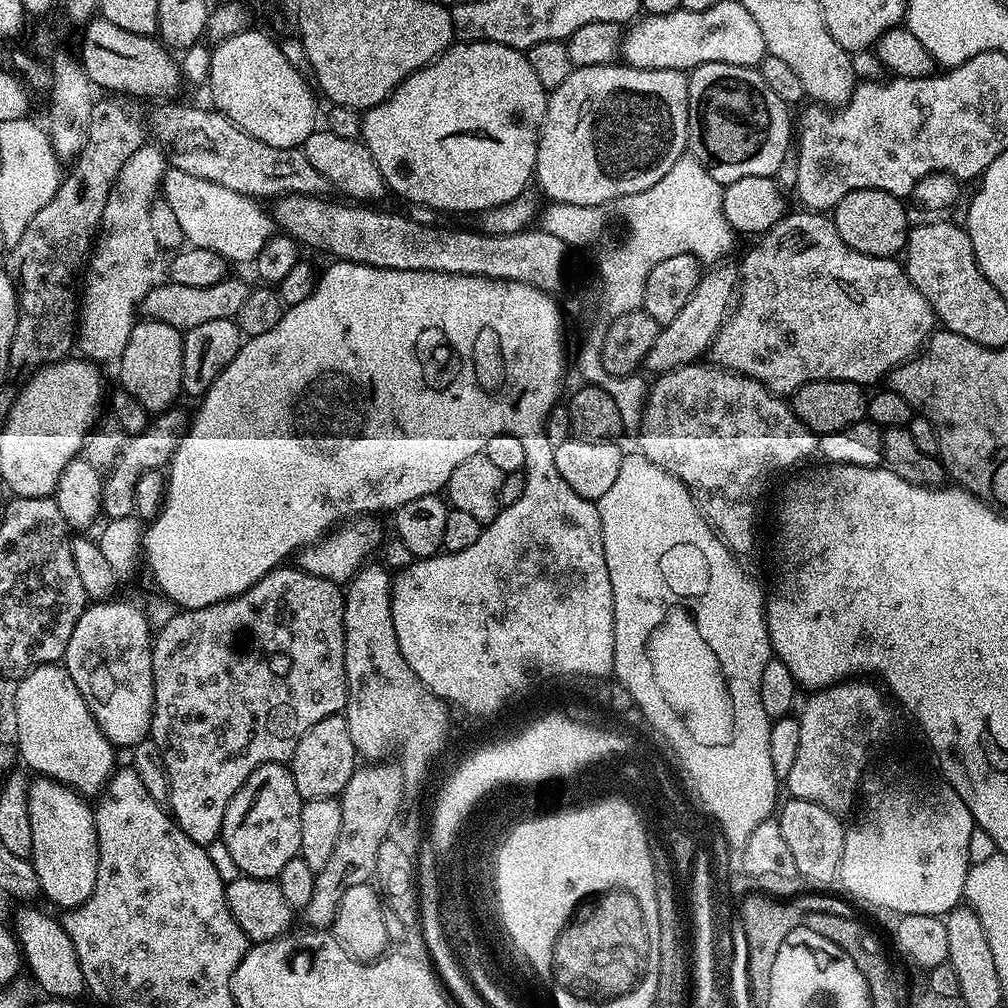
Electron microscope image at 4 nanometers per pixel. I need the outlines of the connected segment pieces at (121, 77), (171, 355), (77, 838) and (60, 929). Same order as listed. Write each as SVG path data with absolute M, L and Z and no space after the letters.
M103 18L89 20L83 32L84 46L78 52L78 59L97 89L125 92L128 96L145 96L151 102L175 97L172 95L182 83L181 65L156 36L130 34L130 30L122 30L122 26L114 26L114 22Z
M147 318L141 319L141 321L141 324L140 321L133 323L129 332L129 341L126 342L125 349L118 357L118 365L120 364L119 387L132 395L149 414L159 414L167 412L169 408L173 407L177 403L176 395L181 395L182 392L184 383L184 367L182 366L184 338L178 329L166 322Z
M41 775L35 779L28 786L30 834L34 834L30 859L40 879L43 899L57 904L60 910L76 908L90 898L96 881L94 808L75 788L60 780Z
M36 906L21 907L24 909L17 914L16 924L14 923L16 939L22 945L26 968L32 971L33 978L40 983L45 997L75 1001L76 996L85 995L86 989L74 942L70 942L70 934L66 934L63 923L57 917L55 920L54 917L32 907Z

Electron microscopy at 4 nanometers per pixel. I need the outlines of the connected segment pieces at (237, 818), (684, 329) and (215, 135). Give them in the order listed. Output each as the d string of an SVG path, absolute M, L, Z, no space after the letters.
M284 764L258 766L224 807L220 839L230 850L240 873L276 880L286 862L297 859L302 846L302 806L291 771Z
M712 266L701 275L694 294L690 294L690 302L678 310L674 322L661 327L658 338L654 338L654 346L650 346L650 354L646 354L643 367L649 368L652 374L663 374L681 368L684 364L695 364L700 356L709 351L712 341L716 339L720 328L730 311L734 300L734 289L738 284L738 272L735 267L722 268Z
M160 102L146 120L146 128L151 139L161 149L166 150L167 163L173 168L192 174L196 178L208 179L218 186L234 190L243 196L261 198L260 196L319 196L329 191L328 180L314 166L310 166L310 158L300 148L279 148L266 142L258 142L246 130L242 130L234 122L230 122L222 113L215 110L207 112L204 108L191 108L188 104L172 104L176 102Z

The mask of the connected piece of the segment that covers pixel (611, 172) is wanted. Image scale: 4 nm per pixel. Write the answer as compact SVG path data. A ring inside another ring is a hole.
M620 62L603 64L602 66L582 66L573 68L570 78L562 82L562 86L551 89L548 97L548 109L544 115L544 124L540 127L540 141L536 155L535 183L540 183L541 188L549 197L549 201L560 203L573 203L580 207L608 206L611 200L619 202L624 196L638 194L654 186L659 179L681 156L685 155L688 148L688 76L678 68L629 68Z

